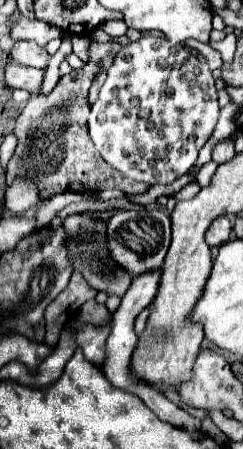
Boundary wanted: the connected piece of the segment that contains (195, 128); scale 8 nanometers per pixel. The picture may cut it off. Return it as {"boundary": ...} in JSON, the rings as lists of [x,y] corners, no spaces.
{"boundary":[[[141,37],[139,41],[121,47],[121,51],[115,55],[113,65],[111,65],[109,71],[107,71],[107,81],[105,81],[105,85],[103,85],[101,91],[99,91],[99,99],[97,99],[95,105],[91,107],[89,133],[91,133],[91,139],[93,139],[95,147],[97,147],[97,151],[101,153],[101,157],[103,157],[111,167],[115,167],[119,173],[123,173],[123,175],[127,175],[127,177],[131,177],[131,179],[135,179],[135,181],[149,183],[149,185],[155,185],[155,183],[169,185],[169,183],[173,183],[175,179],[179,179],[181,175],[189,173],[189,169],[195,165],[197,153],[199,153],[199,149],[207,143],[207,139],[211,137],[211,133],[213,133],[213,129],[215,129],[215,123],[217,123],[217,117],[219,117],[217,89],[215,89],[215,79],[213,79],[211,69],[207,67],[207,63],[201,61],[195,53],[189,53],[185,47],[173,45],[173,43],[167,41],[165,37]]]}

